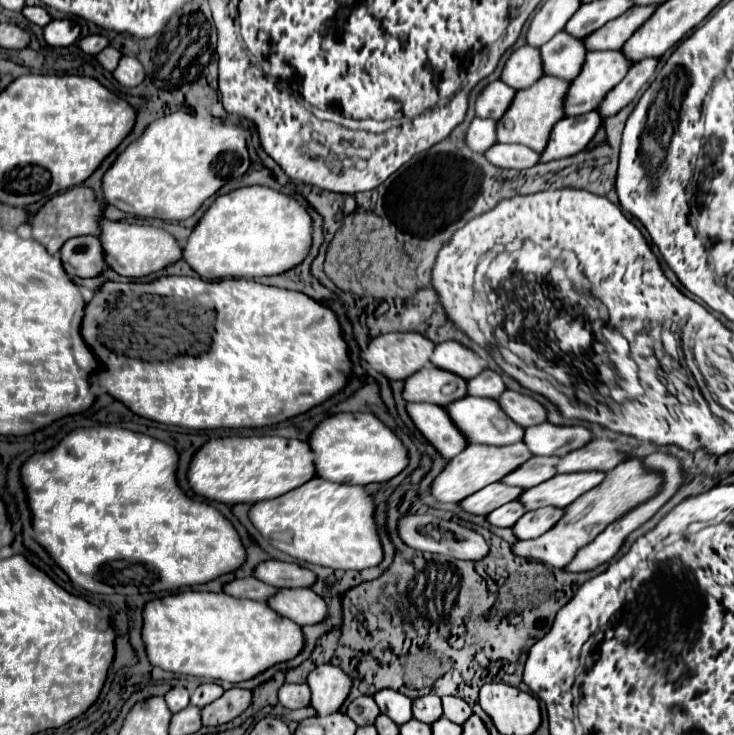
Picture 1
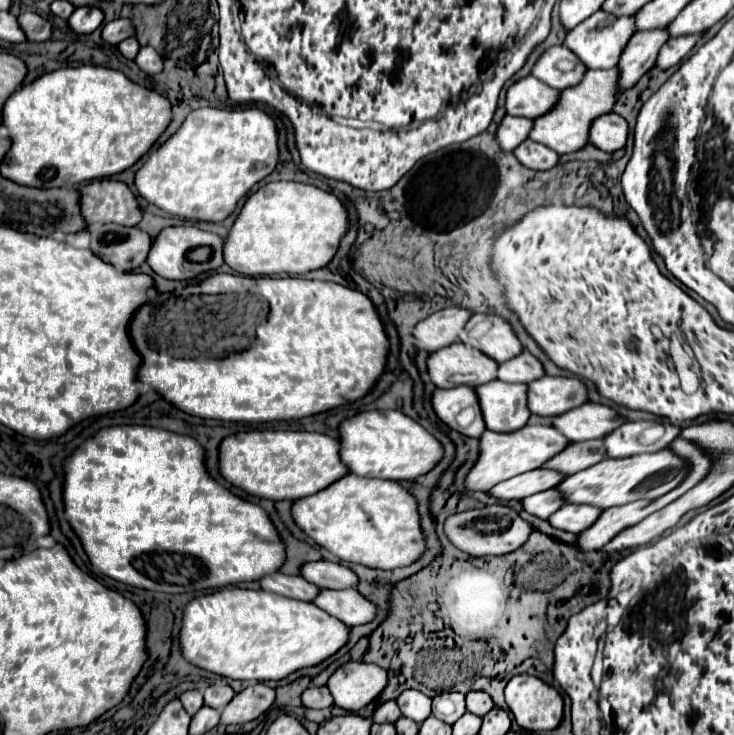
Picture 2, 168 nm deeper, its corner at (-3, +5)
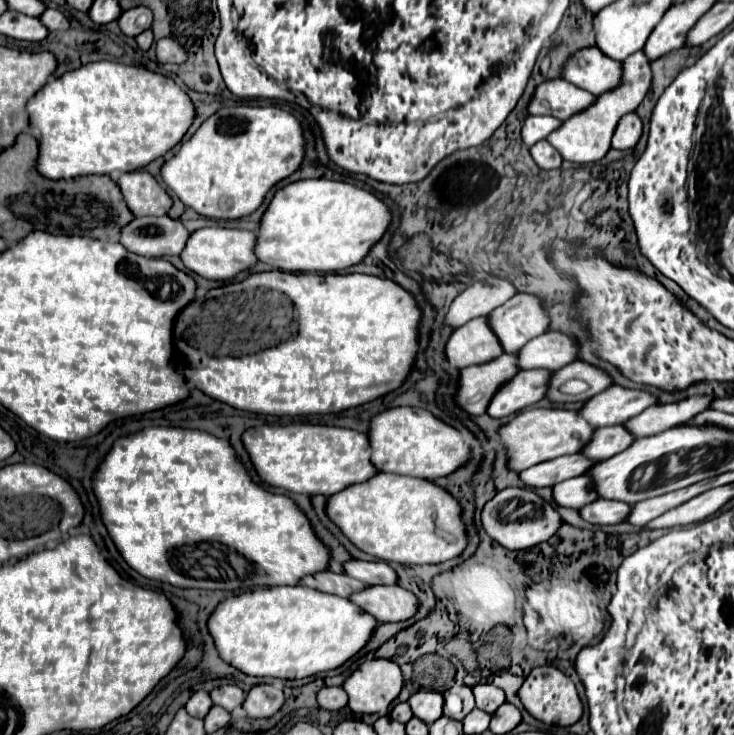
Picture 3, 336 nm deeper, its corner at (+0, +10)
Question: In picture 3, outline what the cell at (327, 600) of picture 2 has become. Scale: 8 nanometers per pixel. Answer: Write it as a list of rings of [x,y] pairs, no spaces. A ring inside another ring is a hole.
[[[370,586],[350,596],[368,614],[380,622],[404,622],[418,612],[418,598],[414,592],[402,586]]]

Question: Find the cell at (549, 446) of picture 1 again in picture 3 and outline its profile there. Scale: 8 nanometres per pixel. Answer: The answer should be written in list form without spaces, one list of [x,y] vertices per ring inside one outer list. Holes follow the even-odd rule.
[[[610,386],[598,396],[590,398],[582,408],[582,418],[592,424],[594,428],[624,424],[632,416],[640,414],[642,410],[654,406],[658,400],[646,390],[624,388],[624,386]]]

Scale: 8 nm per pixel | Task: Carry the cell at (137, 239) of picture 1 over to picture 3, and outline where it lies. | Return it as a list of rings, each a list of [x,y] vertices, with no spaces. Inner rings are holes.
[[[202,228],[192,232],[182,256],[182,262],[196,274],[210,280],[234,280],[240,272],[258,264],[256,260],[256,232],[232,228]]]

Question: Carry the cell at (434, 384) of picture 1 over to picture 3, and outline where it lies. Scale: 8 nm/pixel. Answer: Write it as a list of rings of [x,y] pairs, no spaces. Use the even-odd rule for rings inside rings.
[[[474,318],[468,324],[454,330],[446,344],[446,356],[450,366],[466,368],[472,364],[484,364],[502,354],[500,342],[492,328],[488,328],[488,318]]]

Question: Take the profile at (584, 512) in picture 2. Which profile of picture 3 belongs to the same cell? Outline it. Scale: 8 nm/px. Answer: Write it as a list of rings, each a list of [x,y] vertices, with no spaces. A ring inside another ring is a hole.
[[[596,500],[580,510],[582,518],[590,524],[620,524],[628,512],[632,512],[632,506],[616,500]]]

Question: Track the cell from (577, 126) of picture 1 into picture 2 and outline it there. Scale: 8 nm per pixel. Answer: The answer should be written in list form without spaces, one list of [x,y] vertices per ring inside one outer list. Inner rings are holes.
[[[607,113],[603,117],[597,117],[591,123],[591,133],[589,133],[589,143],[599,147],[601,151],[613,153],[625,145],[627,139],[627,123],[623,117],[615,113]]]

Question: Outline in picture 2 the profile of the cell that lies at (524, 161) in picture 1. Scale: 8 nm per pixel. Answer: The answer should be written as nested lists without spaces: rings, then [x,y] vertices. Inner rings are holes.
[[[531,139],[523,141],[523,145],[517,145],[513,153],[529,169],[551,169],[559,161],[559,155],[555,151],[547,149],[541,143],[535,143]]]

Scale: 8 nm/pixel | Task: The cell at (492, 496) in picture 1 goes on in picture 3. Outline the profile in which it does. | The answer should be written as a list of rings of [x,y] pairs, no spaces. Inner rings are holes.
[[[578,452],[578,454],[560,456],[556,460],[548,460],[544,464],[536,464],[536,466],[532,466],[528,470],[522,470],[520,478],[524,480],[524,484],[528,484],[532,488],[556,486],[562,480],[586,474],[594,464],[596,464],[594,460],[588,460],[586,456],[582,456]]]

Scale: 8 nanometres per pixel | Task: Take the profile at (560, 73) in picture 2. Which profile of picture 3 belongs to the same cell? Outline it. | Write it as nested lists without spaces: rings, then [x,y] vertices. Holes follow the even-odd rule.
[[[584,48],[566,62],[564,78],[594,96],[602,96],[622,82],[622,62],[604,56],[600,48]]]

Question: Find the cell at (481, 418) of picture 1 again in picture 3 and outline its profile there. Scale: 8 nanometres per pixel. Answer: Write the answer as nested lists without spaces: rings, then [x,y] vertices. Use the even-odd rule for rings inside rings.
[[[546,368],[520,370],[508,384],[504,384],[488,406],[492,418],[518,414],[520,410],[540,402],[546,396],[552,372]]]

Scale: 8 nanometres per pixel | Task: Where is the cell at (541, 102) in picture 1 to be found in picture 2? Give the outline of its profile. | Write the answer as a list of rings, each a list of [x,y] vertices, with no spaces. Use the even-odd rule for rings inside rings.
[[[617,69],[607,71],[587,71],[583,75],[583,81],[571,89],[561,91],[563,97],[559,97],[559,105],[551,109],[551,113],[545,113],[539,119],[533,119],[533,127],[529,133],[529,139],[547,145],[549,149],[561,153],[571,153],[587,145],[587,129],[591,121],[603,113],[609,113],[615,99],[617,99]]]

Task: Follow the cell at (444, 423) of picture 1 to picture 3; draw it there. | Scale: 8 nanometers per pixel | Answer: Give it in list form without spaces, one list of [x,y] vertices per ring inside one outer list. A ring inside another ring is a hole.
[[[502,354],[496,360],[464,368],[460,376],[460,392],[456,396],[458,404],[474,416],[484,414],[498,388],[520,372],[516,356],[518,354]]]

